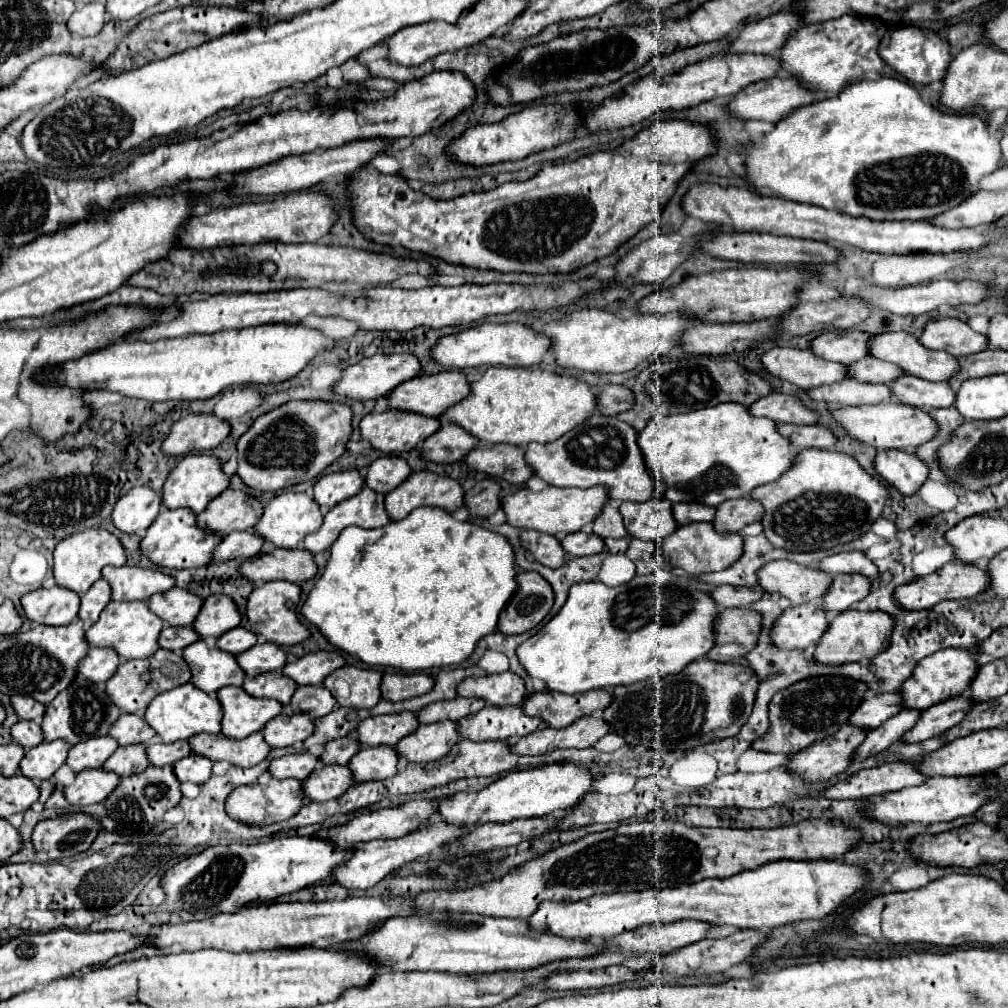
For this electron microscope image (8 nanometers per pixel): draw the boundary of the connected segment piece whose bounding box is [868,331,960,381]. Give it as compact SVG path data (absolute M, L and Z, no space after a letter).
M878 333L872 337L872 343L868 343L870 347L870 355L876 357L876 359L882 359L882 361L888 361L888 363L894 363L898 365L904 373L908 375L914 375L914 377L920 377L920 379L936 379L936 381L948 381L952 375L958 373L960 365L958 361L944 353L944 351L932 351L932 349L926 349L920 345L918 337L912 335L912 333Z

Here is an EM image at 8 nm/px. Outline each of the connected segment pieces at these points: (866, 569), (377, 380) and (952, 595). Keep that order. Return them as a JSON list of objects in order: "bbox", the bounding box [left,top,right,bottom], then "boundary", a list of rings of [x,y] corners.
[{"bbox":[818,551,878,579],"boundary":[[[848,551],[848,553],[830,555],[830,557],[820,561],[818,569],[828,573],[828,575],[836,575],[836,573],[860,573],[860,575],[864,575],[868,579],[878,575],[876,565],[862,551]]]},{"bbox":[334,355,420,401],"boundary":[[[374,355],[374,357],[366,357],[356,365],[344,367],[342,369],[342,377],[336,381],[334,385],[334,393],[342,395],[342,397],[350,397],[356,401],[366,401],[366,399],[378,399],[382,395],[386,395],[388,391],[392,391],[394,387],[398,387],[400,383],[412,379],[420,375],[420,363],[414,355]]]},{"bbox":[894,559,988,611],"boundary":[[[952,559],[950,563],[946,563],[938,571],[934,571],[926,577],[914,579],[912,583],[896,587],[894,601],[904,611],[926,611],[946,599],[956,599],[956,601],[958,599],[972,599],[974,595],[980,595],[980,591],[984,591],[984,587],[988,587],[988,577],[986,577],[984,569],[980,569],[976,565],[966,565],[958,559]]]}]

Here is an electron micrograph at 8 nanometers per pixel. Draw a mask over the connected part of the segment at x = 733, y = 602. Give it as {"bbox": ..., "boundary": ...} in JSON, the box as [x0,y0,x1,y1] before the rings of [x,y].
{"bbox":[710,585,762,609],"boundary":[[[718,585],[710,589],[712,599],[716,599],[718,609],[728,609],[728,607],[748,607],[750,603],[758,601],[762,597],[762,591],[754,591],[748,587],[732,587],[732,585]]]}

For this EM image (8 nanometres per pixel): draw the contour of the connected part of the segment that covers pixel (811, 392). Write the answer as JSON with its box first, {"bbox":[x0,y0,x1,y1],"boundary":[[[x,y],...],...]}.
{"bbox":[806,379,892,405],"boundary":[[[844,379],[840,383],[808,389],[806,393],[814,401],[826,401],[838,405],[874,405],[882,401],[892,401],[892,393],[888,385],[860,383],[854,379]]]}

